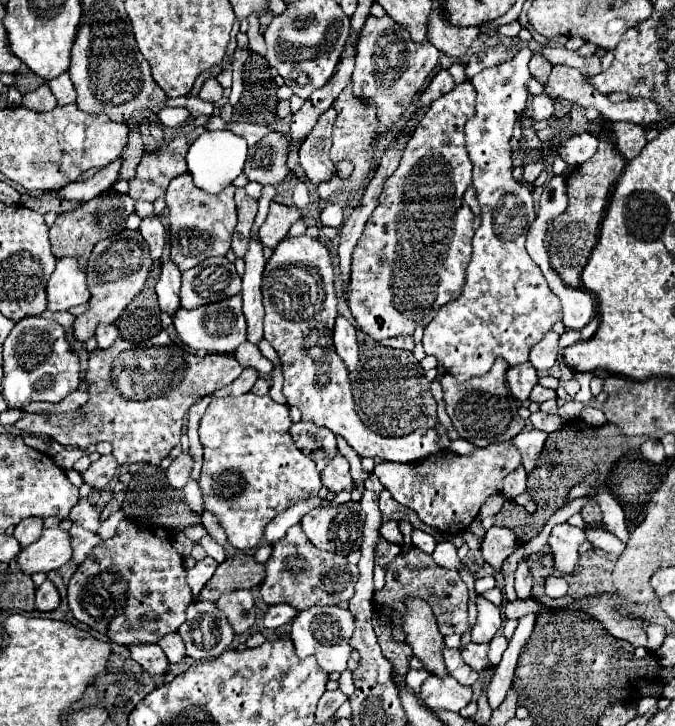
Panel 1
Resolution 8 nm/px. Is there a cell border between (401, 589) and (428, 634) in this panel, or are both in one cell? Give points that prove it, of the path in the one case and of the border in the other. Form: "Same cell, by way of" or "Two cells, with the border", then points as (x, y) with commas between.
Two cells, with the border (404, 632), (403, 620), (404, 615), (407, 613), (407, 600), (414, 596), (430, 605), (436, 616), (439, 632), (445, 636)

